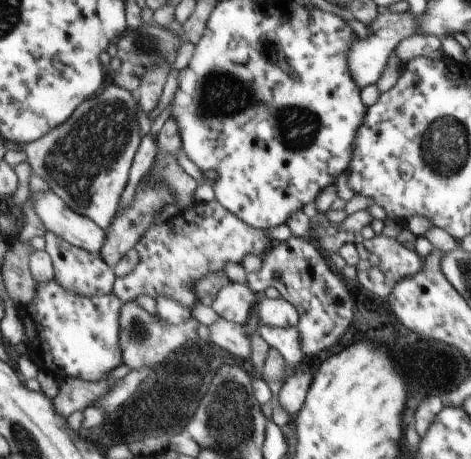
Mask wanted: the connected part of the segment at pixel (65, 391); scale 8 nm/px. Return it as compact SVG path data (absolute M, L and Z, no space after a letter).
M72 377L58 380L59 392L52 400L58 415L68 419L71 413L83 411L93 402L99 400L114 385L116 380L106 379L98 382L88 382Z

